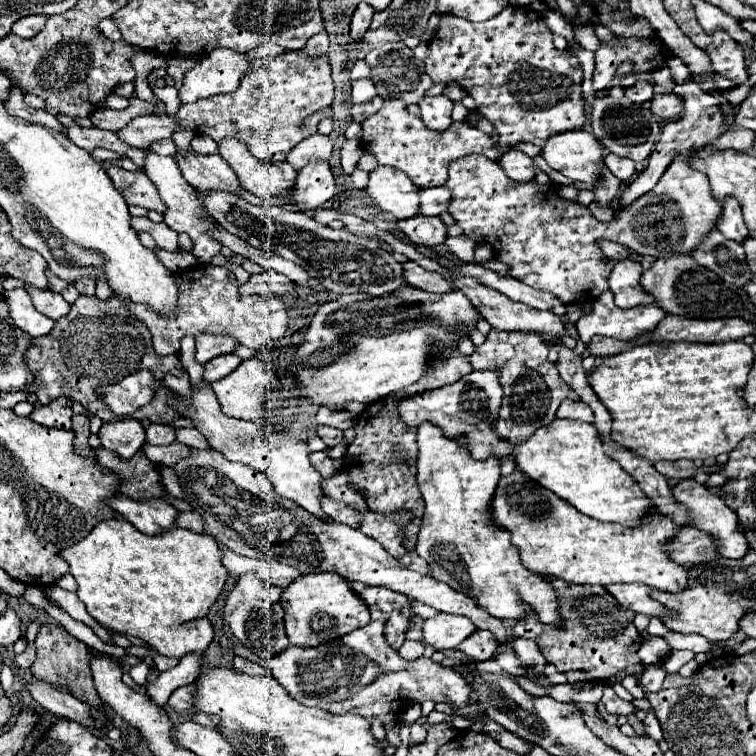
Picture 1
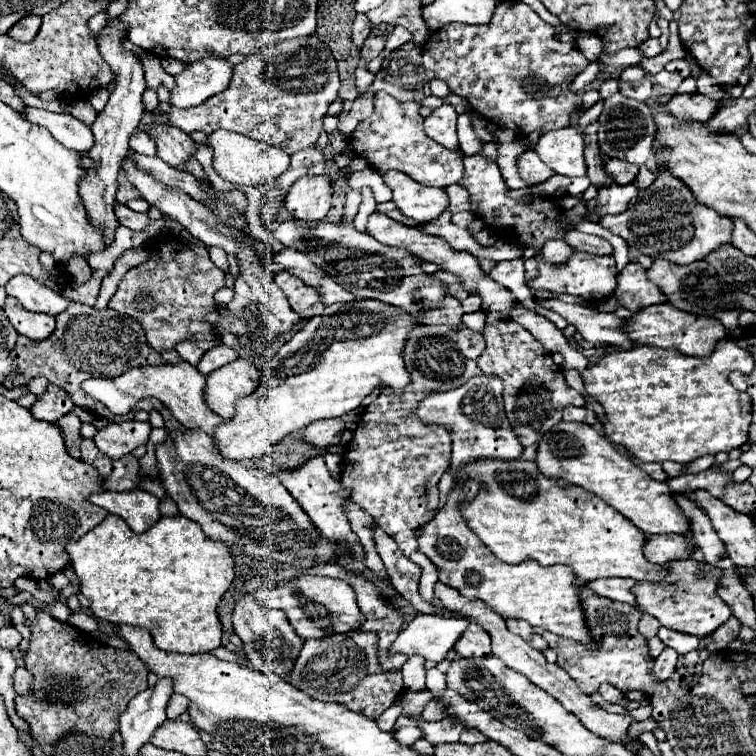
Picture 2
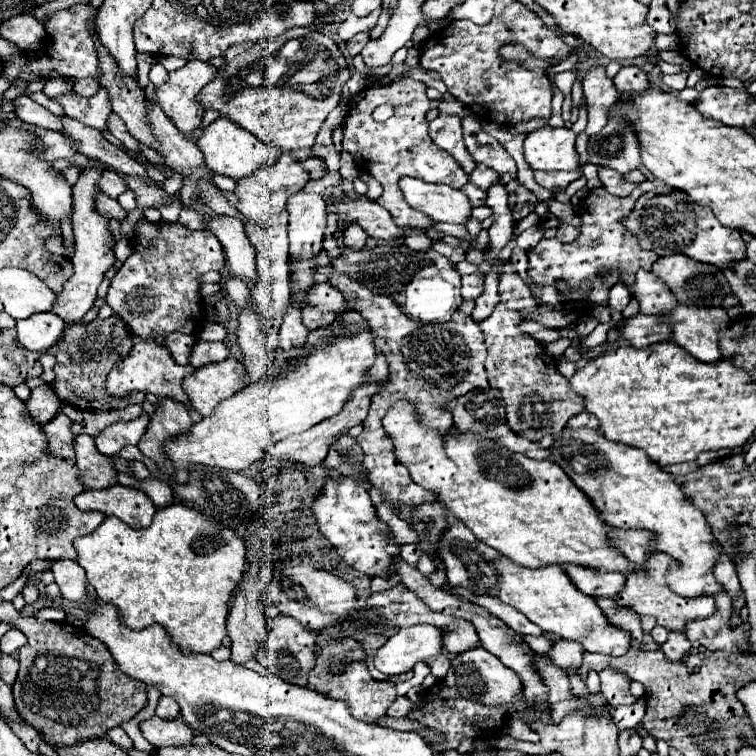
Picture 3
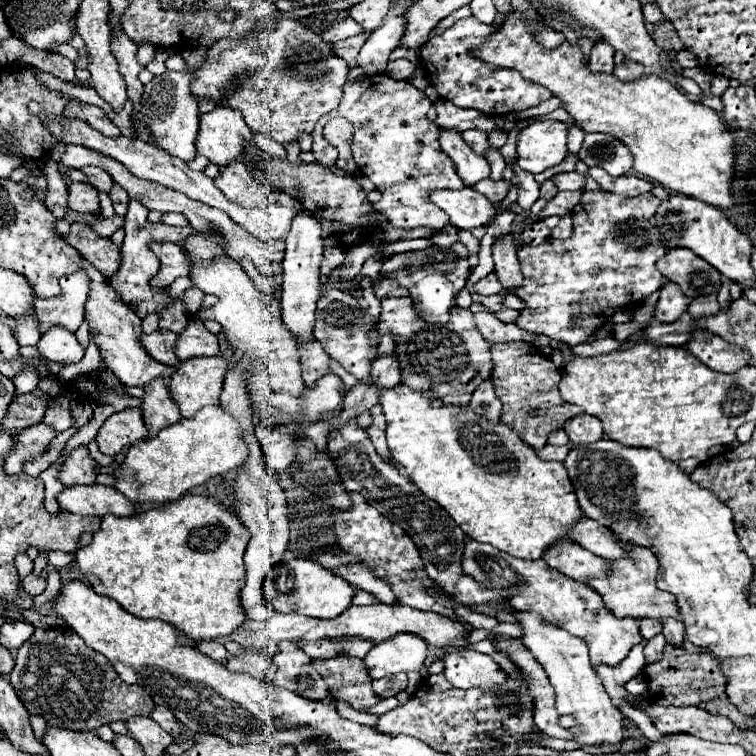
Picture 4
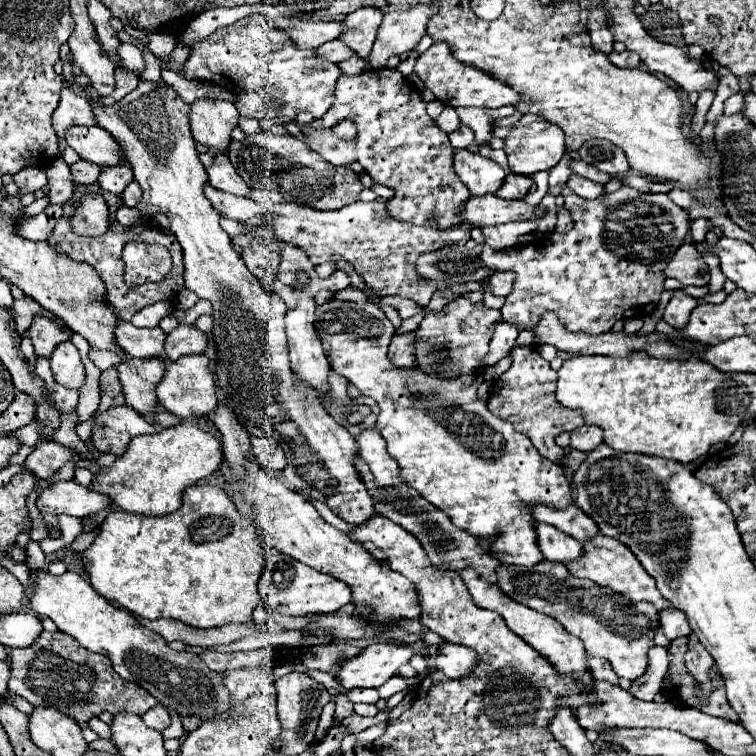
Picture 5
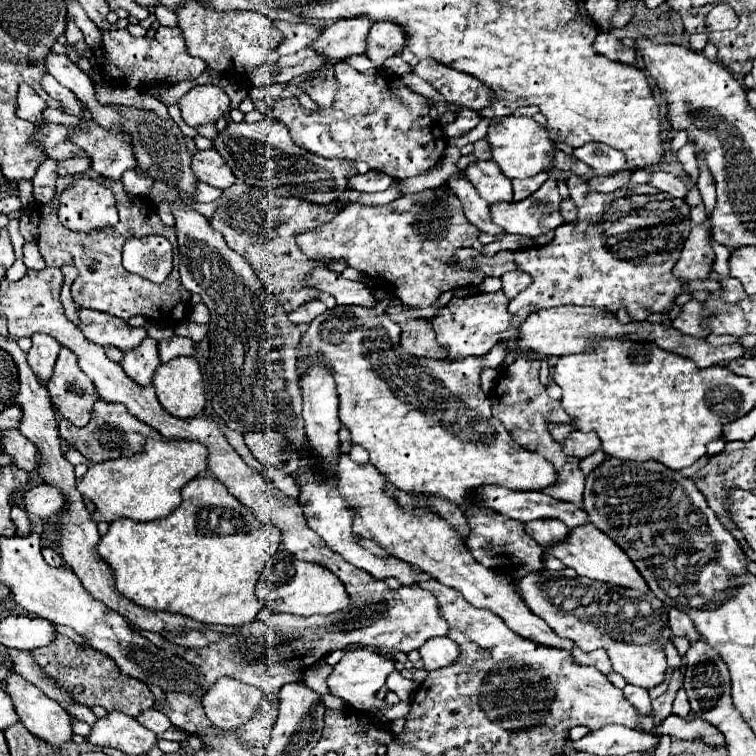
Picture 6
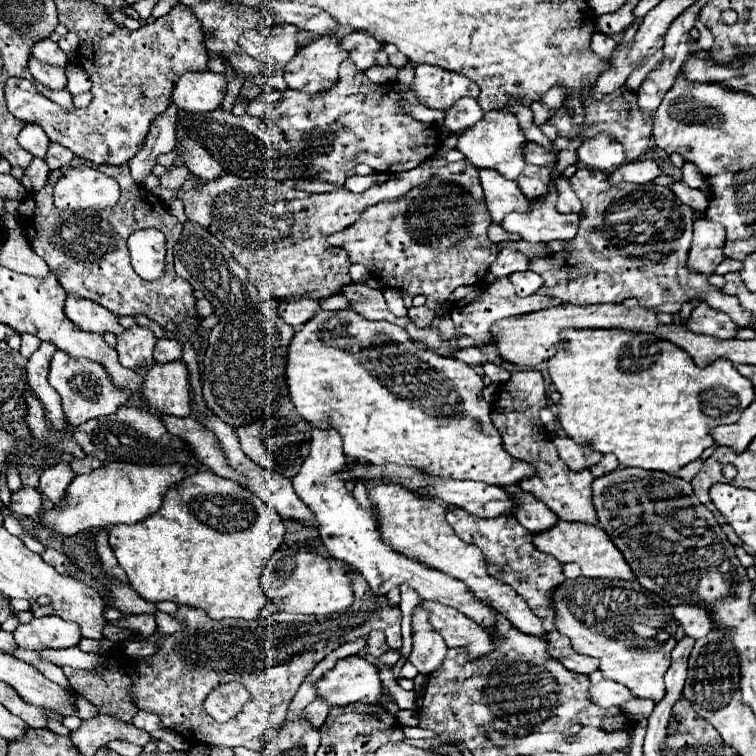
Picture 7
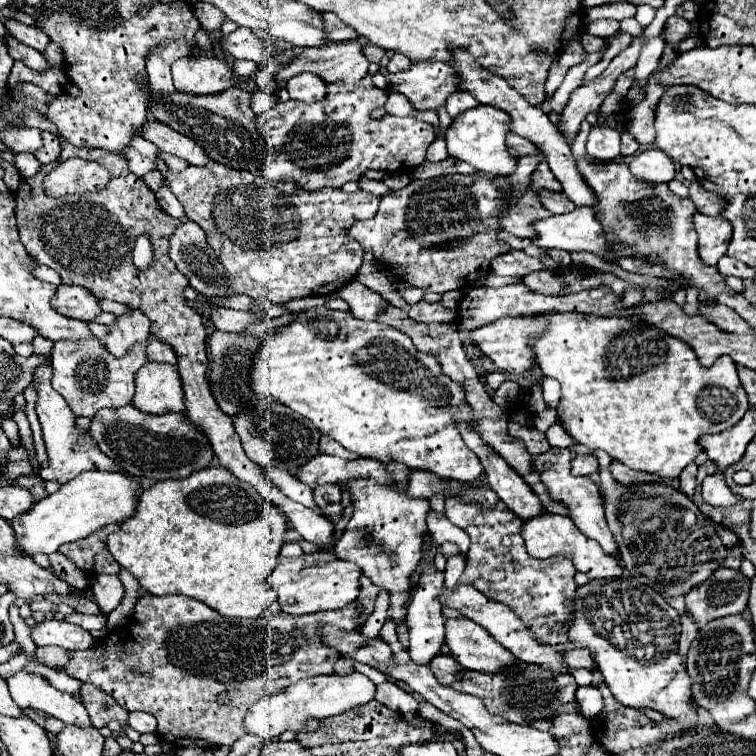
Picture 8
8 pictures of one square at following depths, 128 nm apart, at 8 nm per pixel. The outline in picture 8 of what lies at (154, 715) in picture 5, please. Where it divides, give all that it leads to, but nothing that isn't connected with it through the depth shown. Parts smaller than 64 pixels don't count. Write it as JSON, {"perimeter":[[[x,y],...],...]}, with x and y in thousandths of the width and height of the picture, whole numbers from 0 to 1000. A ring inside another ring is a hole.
{"perimeter":[[[172,942],[169,958],[172,958],[172,963],[183,966],[185,971],[206,968],[206,950],[201,944],[196,944],[196,942]]]}

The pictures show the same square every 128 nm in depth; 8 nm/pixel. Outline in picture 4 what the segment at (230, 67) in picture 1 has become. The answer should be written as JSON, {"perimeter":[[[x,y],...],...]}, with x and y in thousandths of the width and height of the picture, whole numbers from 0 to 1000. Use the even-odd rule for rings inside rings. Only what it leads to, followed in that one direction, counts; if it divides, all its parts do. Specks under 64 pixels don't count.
{"perimeter":[[[220,93],[212,101],[204,101],[196,111],[190,111],[188,127],[188,159],[196,164],[204,185],[217,196],[222,204],[251,214],[259,206],[259,183],[265,167],[265,146],[262,132],[251,119],[251,111],[259,106],[257,95],[251,93]]]}

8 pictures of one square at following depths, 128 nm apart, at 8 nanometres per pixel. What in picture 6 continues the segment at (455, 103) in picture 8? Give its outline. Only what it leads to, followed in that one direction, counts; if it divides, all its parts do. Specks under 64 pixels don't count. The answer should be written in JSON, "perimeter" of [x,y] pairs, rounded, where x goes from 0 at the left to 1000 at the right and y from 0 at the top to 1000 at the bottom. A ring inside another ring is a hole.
{"perimeter":[[[611,143],[611,146],[606,148],[606,153],[603,153],[603,161],[601,161],[595,169],[590,169],[590,177],[593,177],[593,180],[601,180],[601,177],[606,177],[606,175],[619,175],[619,172],[624,172],[632,161],[635,161],[635,151],[632,151],[632,148],[619,146],[619,143]]]}

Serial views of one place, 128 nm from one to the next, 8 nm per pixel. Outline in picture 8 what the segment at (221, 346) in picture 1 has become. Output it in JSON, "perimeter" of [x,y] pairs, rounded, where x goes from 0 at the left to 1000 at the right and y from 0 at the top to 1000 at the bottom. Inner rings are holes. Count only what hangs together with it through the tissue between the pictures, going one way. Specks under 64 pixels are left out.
{"perimeter":[[[77,378],[77,386],[69,394],[69,405],[82,418],[111,426],[124,426],[135,415],[127,392],[106,378]]]}

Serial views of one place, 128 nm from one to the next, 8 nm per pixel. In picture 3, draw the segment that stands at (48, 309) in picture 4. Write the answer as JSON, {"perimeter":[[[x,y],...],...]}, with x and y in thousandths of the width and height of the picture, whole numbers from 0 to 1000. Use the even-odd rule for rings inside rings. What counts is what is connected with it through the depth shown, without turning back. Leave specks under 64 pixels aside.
{"perimeter":[[[130,220],[111,222],[103,233],[103,241],[95,249],[95,265],[98,265],[98,270],[95,270],[95,275],[98,275],[95,299],[98,299],[98,315],[101,315],[101,333],[98,333],[98,341],[95,341],[98,362],[85,376],[85,384],[77,392],[77,399],[74,399],[74,407],[71,407],[71,413],[79,421],[85,421],[87,426],[103,426],[122,407],[122,402],[127,397],[127,384],[130,384],[132,373],[138,370],[140,357],[146,352],[151,352],[151,347],[153,347],[153,339],[151,339],[151,331],[148,331],[151,312],[146,310],[146,288],[135,286],[127,278],[127,259],[132,254],[130,238],[135,235],[135,228],[138,225],[130,222]]]}

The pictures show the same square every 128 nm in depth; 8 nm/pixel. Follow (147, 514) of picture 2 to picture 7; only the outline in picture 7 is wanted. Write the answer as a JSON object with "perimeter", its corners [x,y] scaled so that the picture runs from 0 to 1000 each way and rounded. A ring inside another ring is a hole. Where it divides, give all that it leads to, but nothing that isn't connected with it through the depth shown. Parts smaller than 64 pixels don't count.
{"perimeter":[[[32,643],[26,651],[16,653],[16,664],[11,675],[21,683],[50,683],[58,675],[58,661],[48,646]]]}

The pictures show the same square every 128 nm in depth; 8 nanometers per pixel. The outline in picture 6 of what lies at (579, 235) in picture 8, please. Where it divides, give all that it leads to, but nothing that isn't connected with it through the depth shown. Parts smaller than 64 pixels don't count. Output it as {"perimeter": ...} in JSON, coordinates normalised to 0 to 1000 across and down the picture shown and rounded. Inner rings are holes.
{"perimeter":[[[728,233],[714,251],[688,267],[656,267],[648,272],[651,294],[669,307],[709,315],[738,302],[746,291],[738,280],[743,262],[735,251],[735,235]]]}

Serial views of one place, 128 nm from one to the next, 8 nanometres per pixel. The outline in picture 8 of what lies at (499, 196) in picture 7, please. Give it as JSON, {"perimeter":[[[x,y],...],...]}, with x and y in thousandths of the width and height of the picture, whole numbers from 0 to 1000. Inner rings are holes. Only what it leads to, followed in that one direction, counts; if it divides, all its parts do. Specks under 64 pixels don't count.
{"perimeter":[[[664,249],[661,251],[661,278],[659,278],[659,294],[661,302],[688,312],[688,315],[704,315],[704,291],[714,291],[728,286],[722,275],[714,270],[714,262],[704,249],[698,249],[683,267],[675,262],[677,249]]]}

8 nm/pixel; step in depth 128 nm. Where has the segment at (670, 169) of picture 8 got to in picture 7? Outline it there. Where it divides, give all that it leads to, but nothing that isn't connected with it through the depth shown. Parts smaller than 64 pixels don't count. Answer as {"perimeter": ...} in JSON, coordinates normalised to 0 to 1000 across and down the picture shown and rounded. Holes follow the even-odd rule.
{"perimeter":[[[841,212],[841,217],[823,217],[815,228],[804,230],[804,243],[820,243],[820,241],[844,241],[854,243],[862,241],[873,230],[873,220],[865,212]]]}

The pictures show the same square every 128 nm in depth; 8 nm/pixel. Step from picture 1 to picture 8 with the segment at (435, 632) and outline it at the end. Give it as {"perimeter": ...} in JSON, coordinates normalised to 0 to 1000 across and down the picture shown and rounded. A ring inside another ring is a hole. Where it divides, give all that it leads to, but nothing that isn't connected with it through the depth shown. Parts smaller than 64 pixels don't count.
{"perimeter":[[[463,889],[455,894],[450,894],[450,892],[413,894],[413,897],[402,897],[392,905],[386,905],[384,910],[378,910],[370,918],[349,921],[339,934],[331,937],[331,942],[325,944],[323,960],[328,963],[331,971],[347,974],[349,979],[360,981],[378,966],[397,966],[405,950],[426,952],[426,950],[434,950],[442,944],[452,944],[471,934],[487,931],[489,926],[495,926],[495,918],[497,918],[497,905],[476,889]]]}

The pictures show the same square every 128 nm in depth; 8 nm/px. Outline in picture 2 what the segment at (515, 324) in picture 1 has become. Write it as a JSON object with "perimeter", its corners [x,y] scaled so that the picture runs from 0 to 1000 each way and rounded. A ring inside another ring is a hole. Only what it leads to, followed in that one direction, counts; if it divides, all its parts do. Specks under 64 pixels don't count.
{"perimeter":[[[495,280],[487,291],[487,310],[492,310],[500,320],[505,323],[513,323],[513,325],[524,325],[524,328],[537,328],[540,333],[545,333],[548,339],[553,339],[556,344],[563,344],[563,347],[574,347],[577,352],[582,352],[585,357],[606,365],[608,376],[622,386],[622,389],[630,389],[635,392],[638,397],[638,413],[653,413],[653,415],[661,415],[667,423],[675,423],[675,413],[683,407],[683,397],[680,397],[680,389],[661,378],[659,373],[653,373],[632,349],[632,344],[619,336],[619,333],[606,333],[606,331],[598,331],[593,325],[590,317],[585,315],[577,315],[577,312],[566,312],[566,310],[558,310],[553,302],[545,302],[545,299],[537,299],[537,296],[529,296],[519,288],[513,288],[511,283],[503,283],[503,280]]]}

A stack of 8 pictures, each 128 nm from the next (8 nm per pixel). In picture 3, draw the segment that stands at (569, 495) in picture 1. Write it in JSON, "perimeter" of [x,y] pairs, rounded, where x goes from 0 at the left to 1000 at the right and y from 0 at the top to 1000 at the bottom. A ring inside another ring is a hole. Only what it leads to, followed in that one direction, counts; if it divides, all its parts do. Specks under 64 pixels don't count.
{"perimeter":[[[746,566],[728,590],[728,608],[735,611],[778,659],[783,659],[783,667],[788,667],[802,693],[812,698],[847,698],[868,704],[870,730],[881,730],[899,743],[897,751],[886,751],[881,757],[884,775],[894,786],[947,788],[947,815],[939,815],[937,820],[918,820],[915,825],[910,825],[907,844],[913,849],[923,849],[937,860],[989,862],[989,847],[984,847],[989,825],[966,831],[963,817],[968,812],[968,794],[958,786],[942,759],[942,749],[950,738],[950,730],[942,725],[942,701],[931,688],[931,680],[921,675],[913,661],[905,659],[884,624],[873,622],[854,603],[854,598],[807,585],[794,571],[775,566]]]}

